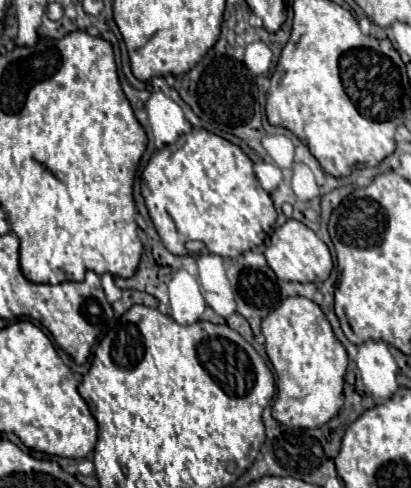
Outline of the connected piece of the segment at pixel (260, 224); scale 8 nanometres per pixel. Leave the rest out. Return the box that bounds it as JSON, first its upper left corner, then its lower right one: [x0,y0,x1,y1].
[142,130,276,258]

